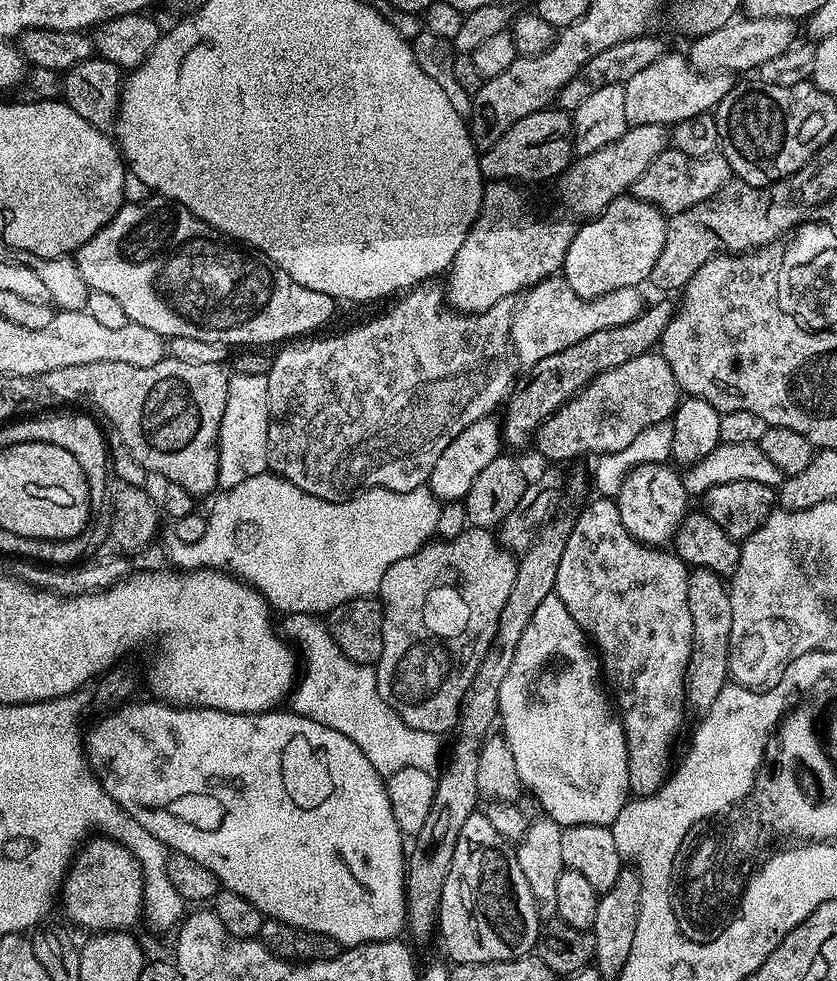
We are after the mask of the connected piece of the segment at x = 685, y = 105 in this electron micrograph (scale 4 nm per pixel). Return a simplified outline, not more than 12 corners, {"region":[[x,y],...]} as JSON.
{"region":[[665,54],[623,84],[629,125],[712,112],[731,72]]}

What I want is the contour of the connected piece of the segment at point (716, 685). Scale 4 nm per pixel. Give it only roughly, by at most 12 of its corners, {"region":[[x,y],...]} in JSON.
{"region":[[688,573],[686,700],[706,710],[729,683],[729,589]]}

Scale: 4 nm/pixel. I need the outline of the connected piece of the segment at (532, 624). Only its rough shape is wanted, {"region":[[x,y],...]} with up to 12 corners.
{"region":[[555,594],[498,686],[521,785],[561,826],[630,799],[624,728]]}

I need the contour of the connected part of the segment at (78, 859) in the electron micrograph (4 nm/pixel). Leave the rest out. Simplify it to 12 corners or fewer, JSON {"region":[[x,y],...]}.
{"region":[[118,840],[80,845],[64,912],[88,934],[135,929],[144,871]]}

